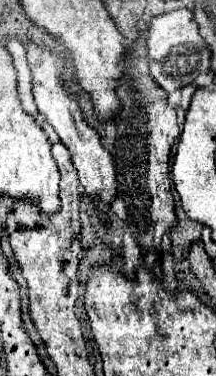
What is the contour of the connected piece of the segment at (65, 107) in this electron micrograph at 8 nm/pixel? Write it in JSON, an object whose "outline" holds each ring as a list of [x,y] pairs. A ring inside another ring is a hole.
{"outline":[[[25,45],[29,67],[33,73],[33,95],[39,113],[45,117],[45,121],[57,131],[61,143],[71,151],[71,161],[77,167],[81,187],[87,197],[97,201],[97,209],[101,215],[101,221],[107,219],[107,213],[111,211],[111,203],[117,199],[117,181],[115,181],[115,163],[109,155],[107,149],[101,145],[99,133],[87,125],[83,119],[77,101],[63,89],[63,83],[59,75],[65,71],[65,59],[57,53],[43,51],[41,47],[35,45]]]}

